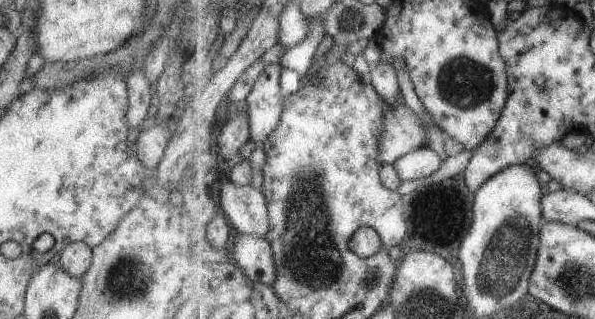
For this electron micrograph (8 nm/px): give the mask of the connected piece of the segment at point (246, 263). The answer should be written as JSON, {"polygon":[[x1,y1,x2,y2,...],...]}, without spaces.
{"polygon":[[233,232,235,261,252,283,272,285,276,278,276,263,272,245,262,237,245,232]]}

